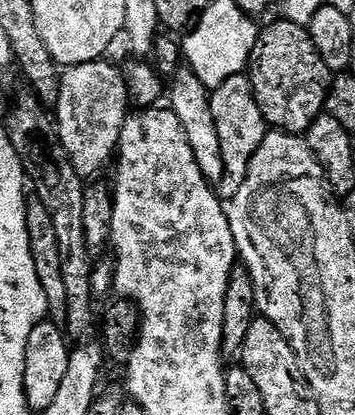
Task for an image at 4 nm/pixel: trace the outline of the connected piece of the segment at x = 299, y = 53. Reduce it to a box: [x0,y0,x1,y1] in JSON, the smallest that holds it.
[248,18,332,137]

